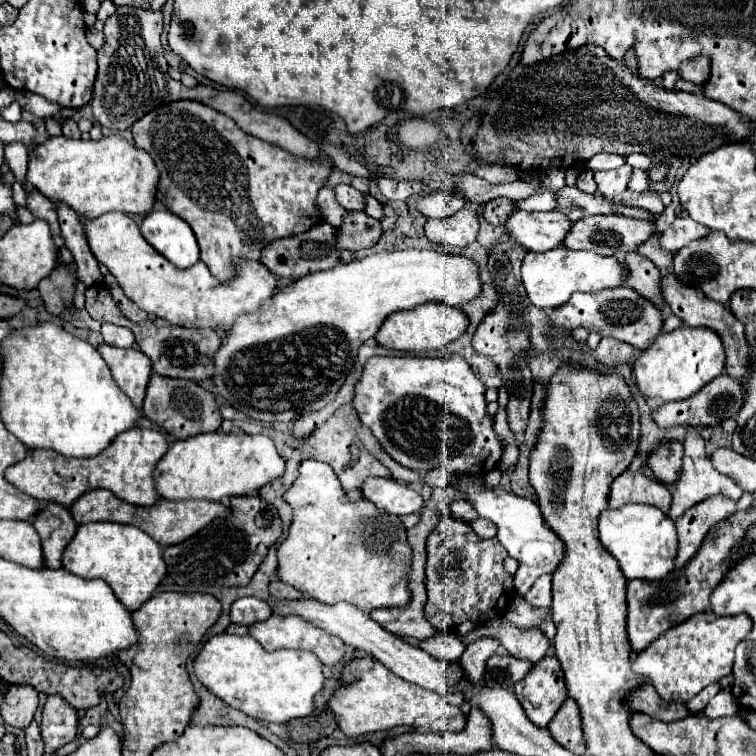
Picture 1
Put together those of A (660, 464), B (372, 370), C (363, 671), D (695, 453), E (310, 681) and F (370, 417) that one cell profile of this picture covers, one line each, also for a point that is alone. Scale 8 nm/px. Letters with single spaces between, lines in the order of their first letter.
A
B F
C
D
E

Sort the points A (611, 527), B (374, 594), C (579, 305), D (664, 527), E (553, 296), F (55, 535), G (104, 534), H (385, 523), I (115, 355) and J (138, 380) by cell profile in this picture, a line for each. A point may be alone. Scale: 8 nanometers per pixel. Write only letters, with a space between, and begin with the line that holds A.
A D
B H
C
E
F
G
I J

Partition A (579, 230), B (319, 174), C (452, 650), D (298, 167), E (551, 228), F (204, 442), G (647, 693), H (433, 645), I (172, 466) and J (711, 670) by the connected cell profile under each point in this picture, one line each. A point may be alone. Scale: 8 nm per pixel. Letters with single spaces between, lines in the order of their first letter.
A
B D
C H
E
F I
G
J

